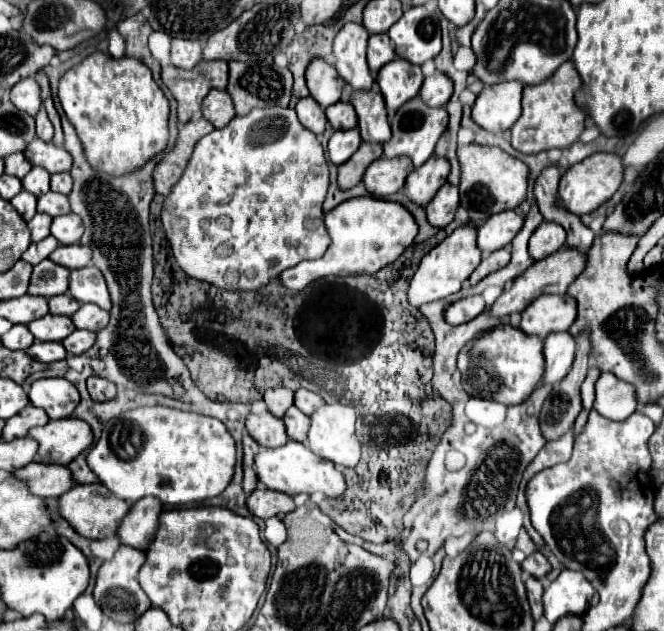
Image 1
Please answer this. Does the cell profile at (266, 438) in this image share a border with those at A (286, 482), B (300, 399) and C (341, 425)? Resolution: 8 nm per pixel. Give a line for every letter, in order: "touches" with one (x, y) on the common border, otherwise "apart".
A: touches (276, 446)
B: apart
C: apart

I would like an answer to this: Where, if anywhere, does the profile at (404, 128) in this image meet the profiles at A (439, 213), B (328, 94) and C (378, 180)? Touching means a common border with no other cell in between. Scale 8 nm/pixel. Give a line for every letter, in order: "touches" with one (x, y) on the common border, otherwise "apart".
A: apart
B: apart
C: touches (400, 156)

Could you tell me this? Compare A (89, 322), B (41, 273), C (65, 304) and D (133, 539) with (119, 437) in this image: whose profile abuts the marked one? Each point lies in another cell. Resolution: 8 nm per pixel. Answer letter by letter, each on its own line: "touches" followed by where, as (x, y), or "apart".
A: apart
B: apart
C: apart
D: touches (153, 496)

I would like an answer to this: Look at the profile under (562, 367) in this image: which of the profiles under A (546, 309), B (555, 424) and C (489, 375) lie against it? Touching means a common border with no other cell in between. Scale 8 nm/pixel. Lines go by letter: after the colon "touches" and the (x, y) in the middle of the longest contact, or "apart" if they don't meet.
A: touches (556, 331)
B: touches (571, 363)
C: touches (544, 361)

